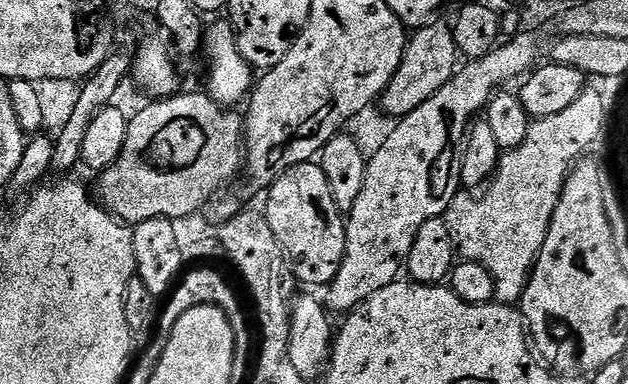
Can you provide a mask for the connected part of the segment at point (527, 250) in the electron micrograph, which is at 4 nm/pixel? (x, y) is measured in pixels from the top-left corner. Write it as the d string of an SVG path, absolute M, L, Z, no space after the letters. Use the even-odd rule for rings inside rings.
M586 87L578 95L578 99L574 99L574 103L566 107L566 111L558 111L558 115L535 118L529 124L526 139L520 146L507 150L501 156L496 174L483 192L479 195L472 191L457 193L450 207L444 212L444 221L450 227L456 248L462 254L463 260L478 263L490 271L496 287L495 300L501 305L515 306L520 296L524 294L528 278L532 276L532 268L536 266L536 260L542 251L542 243L546 243L546 235L550 231L558 199L562 195L572 166L577 164L587 154L584 152L603 136L604 130L600 128L603 121L603 109L599 103L601 95L599 88Z

